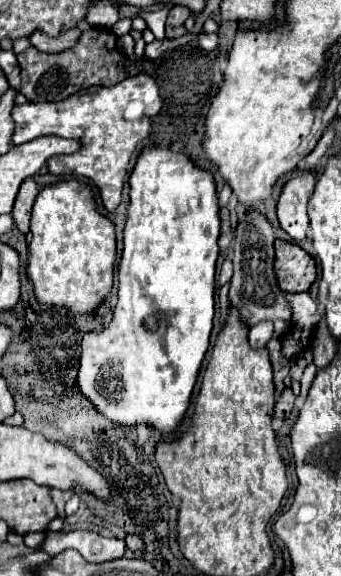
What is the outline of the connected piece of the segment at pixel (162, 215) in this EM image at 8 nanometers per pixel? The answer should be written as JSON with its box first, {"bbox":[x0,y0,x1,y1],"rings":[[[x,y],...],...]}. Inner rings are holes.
{"bbox":[78,146,220,434],"rings":[[[156,146],[146,148],[130,176],[130,208],[128,208],[128,220],[124,228],[124,252],[120,260],[120,288],[118,288],[118,304],[114,308],[114,316],[108,324],[108,328],[94,330],[90,334],[84,334],[82,338],[82,352],[80,352],[80,366],[78,366],[78,390],[80,394],[92,402],[92,406],[104,414],[104,418],[136,428],[140,424],[146,424],[160,434],[172,434],[182,424],[186,410],[190,406],[190,396],[204,360],[204,354],[208,350],[208,340],[212,332],[212,320],[214,320],[214,274],[216,274],[216,260],[218,260],[218,234],[220,234],[220,218],[218,218],[218,198],[216,198],[216,186],[208,172],[202,172],[192,164],[192,160],[184,154],[172,154],[172,152],[160,152]]]}

